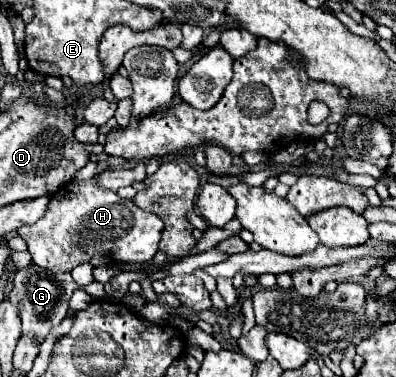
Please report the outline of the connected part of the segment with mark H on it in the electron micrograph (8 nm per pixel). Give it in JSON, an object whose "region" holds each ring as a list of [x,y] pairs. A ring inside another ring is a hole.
{"region":[[[93,180],[89,182],[69,182],[57,196],[51,196],[49,208],[37,224],[21,226],[17,232],[27,242],[27,250],[31,252],[33,264],[53,274],[57,272],[71,272],[79,264],[91,266],[107,266],[111,262],[149,262],[157,252],[157,242],[161,240],[163,222],[157,214],[145,212],[137,208],[131,200],[119,198],[111,190],[101,190],[95,186]]]}

